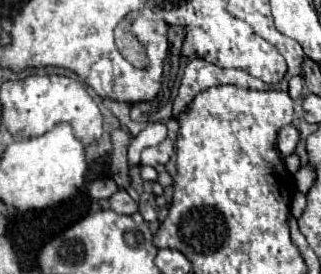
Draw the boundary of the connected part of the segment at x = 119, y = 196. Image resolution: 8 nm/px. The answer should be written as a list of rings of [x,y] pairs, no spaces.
[[[118,189],[108,201],[110,201],[110,209],[120,215],[132,215],[138,211],[138,203],[134,199],[130,203],[130,195],[126,193],[126,189]]]

